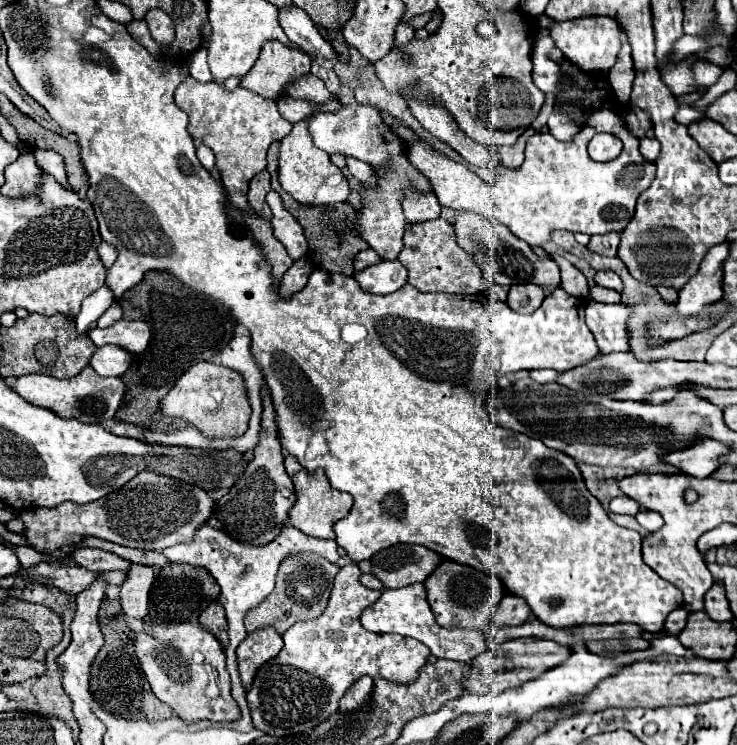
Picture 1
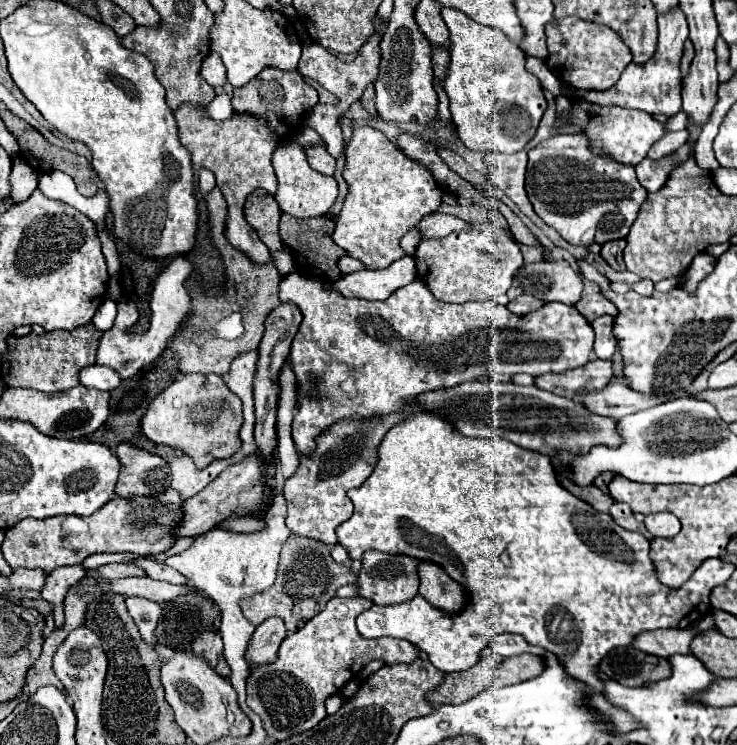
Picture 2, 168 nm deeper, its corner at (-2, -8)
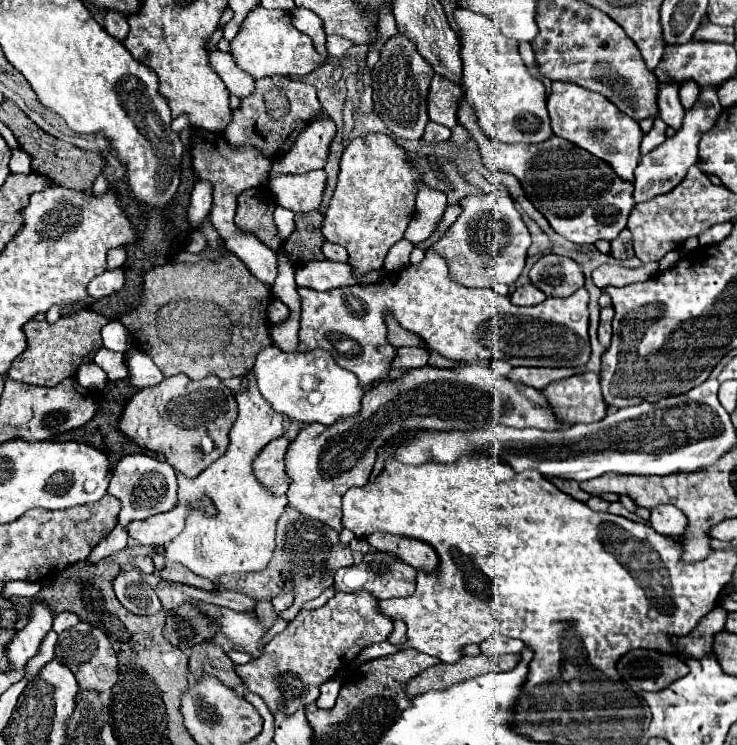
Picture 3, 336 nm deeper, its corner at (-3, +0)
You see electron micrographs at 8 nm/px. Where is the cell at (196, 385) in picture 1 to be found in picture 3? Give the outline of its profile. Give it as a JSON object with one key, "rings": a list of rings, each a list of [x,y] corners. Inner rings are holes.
{"rings":[[[177,374],[177,376],[165,378],[159,386],[139,390],[125,406],[119,428],[135,444],[163,454],[177,472],[183,472],[185,476],[195,478],[201,470],[205,470],[213,460],[217,460],[227,450],[229,430],[235,418],[237,418],[235,394],[217,376],[205,376],[201,380],[191,380],[185,374]]]}

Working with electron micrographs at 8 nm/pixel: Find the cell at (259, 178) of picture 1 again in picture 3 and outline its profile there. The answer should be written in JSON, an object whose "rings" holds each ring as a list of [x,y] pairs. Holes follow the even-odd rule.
{"rings":[[[267,186],[249,188],[239,196],[235,222],[241,230],[255,234],[271,250],[277,250],[281,246],[281,240],[273,222],[275,208],[275,198]]]}

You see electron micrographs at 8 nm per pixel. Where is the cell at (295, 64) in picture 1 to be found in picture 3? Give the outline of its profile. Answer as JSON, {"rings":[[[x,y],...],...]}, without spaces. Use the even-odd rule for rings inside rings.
{"rings":[[[287,76],[261,78],[255,80],[255,90],[249,96],[241,98],[239,108],[233,110],[231,122],[223,136],[233,146],[251,144],[263,150],[263,154],[267,154],[269,158],[277,158],[295,144],[295,138],[319,110],[321,104],[317,100],[317,90],[311,84],[297,82]]]}

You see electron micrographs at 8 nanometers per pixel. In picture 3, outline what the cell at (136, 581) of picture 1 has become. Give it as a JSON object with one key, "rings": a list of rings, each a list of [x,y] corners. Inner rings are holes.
{"rings":[[[167,564],[159,576],[163,580],[171,580],[171,582],[181,582],[181,584],[189,584],[195,588],[203,588],[203,590],[215,590],[215,584],[209,582],[207,578],[201,578],[197,574],[193,574],[191,570],[187,570],[183,564]]]}

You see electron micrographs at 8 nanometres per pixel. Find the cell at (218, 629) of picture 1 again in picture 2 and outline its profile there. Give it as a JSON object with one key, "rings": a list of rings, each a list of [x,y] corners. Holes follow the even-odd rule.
{"rings":[[[206,632],[206,634],[200,634],[194,642],[192,642],[192,652],[196,656],[202,656],[206,658],[206,662],[222,676],[222,678],[228,678],[230,676],[230,668],[226,666],[226,660],[222,656],[222,638],[218,632]]]}

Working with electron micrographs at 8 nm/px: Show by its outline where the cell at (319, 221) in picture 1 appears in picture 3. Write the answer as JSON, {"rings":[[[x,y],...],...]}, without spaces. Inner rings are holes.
{"rings":[[[309,212],[309,214],[295,214],[295,232],[289,238],[289,242],[283,244],[283,250],[289,254],[291,264],[295,268],[311,262],[311,260],[323,260],[321,248],[325,244],[321,226],[323,226],[323,214],[321,212]]]}

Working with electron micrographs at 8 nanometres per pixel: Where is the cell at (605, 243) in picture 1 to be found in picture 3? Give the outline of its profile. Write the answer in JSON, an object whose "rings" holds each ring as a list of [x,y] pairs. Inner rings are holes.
{"rings":[[[625,228],[615,240],[611,240],[611,256],[615,260],[627,260],[633,258],[633,244],[631,244],[631,232]]]}

